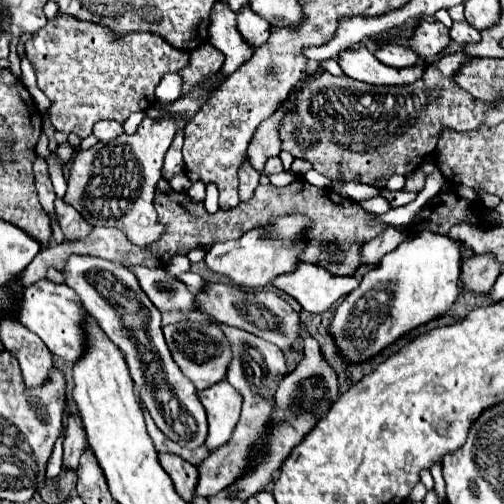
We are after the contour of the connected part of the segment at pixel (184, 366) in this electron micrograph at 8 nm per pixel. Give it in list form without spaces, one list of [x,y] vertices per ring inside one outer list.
[[[179,322],[163,328],[167,346],[171,350],[173,360],[181,368],[181,372],[195,384],[197,390],[205,390],[207,386],[213,386],[221,382],[227,374],[229,362],[231,362],[231,346],[227,336],[217,324],[211,322]]]

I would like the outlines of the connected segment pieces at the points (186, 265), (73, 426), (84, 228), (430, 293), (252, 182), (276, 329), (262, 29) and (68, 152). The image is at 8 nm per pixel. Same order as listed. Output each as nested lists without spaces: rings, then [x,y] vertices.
[[[177,255],[169,261],[166,270],[169,274],[177,276],[183,272],[189,271],[190,265],[191,264],[186,256]]]
[[[71,414],[69,416],[69,426],[67,426],[67,436],[63,442],[65,454],[63,454],[63,468],[75,470],[79,466],[79,458],[85,450],[85,430],[81,422]]]
[[[63,198],[55,200],[55,208],[57,208],[61,230],[67,240],[85,238],[91,232],[91,226],[87,226],[87,222],[81,218],[81,214],[77,210],[73,210],[73,206],[67,206],[63,202]]]
[[[421,232],[417,236],[407,236],[405,242],[401,242],[393,252],[385,254],[383,260],[371,268],[373,272],[367,272],[359,284],[357,290],[353,290],[335,310],[335,318],[329,324],[329,334],[335,340],[335,346],[345,362],[349,364],[361,364],[369,358],[377,356],[381,350],[385,350],[389,344],[397,342],[401,336],[411,332],[417,326],[423,326],[435,318],[441,318],[449,312],[453,306],[457,294],[459,294],[459,270],[461,270],[461,258],[459,258],[459,242],[455,242],[449,236],[433,234],[433,232]]]
[[[245,160],[243,166],[239,168],[239,200],[241,202],[247,202],[253,196],[257,184],[259,184],[259,178],[261,178],[261,174],[253,166],[249,166],[249,162]]]
[[[213,282],[213,284],[207,284],[203,290],[197,292],[195,308],[199,312],[207,314],[213,322],[235,326],[235,328],[241,328],[245,332],[251,332],[251,334],[267,340],[267,342],[273,342],[283,352],[289,352],[293,348],[293,342],[299,338],[297,312],[277,292],[271,292],[271,290],[245,292],[245,290],[239,290],[235,286]]]
[[[249,6],[237,14],[237,26],[239,26],[239,32],[243,34],[243,38],[247,38],[247,42],[251,42],[251,46],[265,44],[271,34],[269,22],[263,22],[263,18],[259,18]]]
[[[67,140],[67,142],[61,142],[61,144],[55,148],[55,154],[57,154],[57,158],[61,160],[61,166],[65,166],[65,164],[73,158],[73,154],[75,154],[75,146],[71,146],[69,140]]]

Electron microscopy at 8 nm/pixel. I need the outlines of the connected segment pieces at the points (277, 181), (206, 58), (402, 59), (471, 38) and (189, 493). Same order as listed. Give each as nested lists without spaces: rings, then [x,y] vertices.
[[[289,170],[289,172],[279,172],[279,174],[271,176],[269,180],[271,180],[271,184],[273,184],[273,186],[289,186],[291,182],[295,182],[295,180],[297,180],[297,174],[295,174],[293,170]]]
[[[209,42],[195,48],[191,52],[191,62],[183,70],[179,70],[181,80],[183,80],[181,98],[187,96],[191,90],[195,90],[195,86],[199,86],[211,74],[219,72],[223,62],[225,62],[225,54],[221,50],[217,50],[215,46],[211,46]]]
[[[385,44],[383,48],[375,52],[375,56],[385,66],[393,66],[393,68],[409,68],[419,62],[419,56],[415,54],[415,50],[407,46],[399,46],[399,44]]]
[[[455,22],[451,28],[451,40],[463,48],[469,44],[477,44],[481,40],[481,34],[477,30],[471,30],[471,26],[467,26],[465,22]]]
[[[159,454],[159,462],[161,462],[163,470],[169,474],[169,478],[173,480],[177,494],[185,502],[191,502],[195,496],[197,480],[199,480],[197,468],[191,466],[189,462],[183,462],[183,458],[179,458],[175,454]]]

